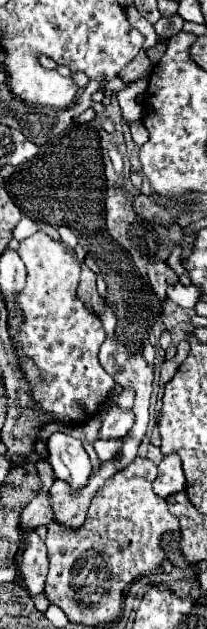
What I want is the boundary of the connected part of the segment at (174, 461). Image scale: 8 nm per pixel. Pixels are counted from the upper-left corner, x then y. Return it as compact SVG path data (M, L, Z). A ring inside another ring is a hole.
M178 453L164 455L158 465L158 477L154 479L154 493L160 497L168 497L172 493L178 493L180 489L186 489L184 471L180 465Z

